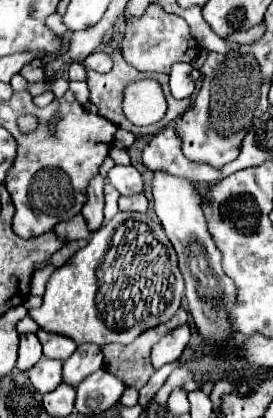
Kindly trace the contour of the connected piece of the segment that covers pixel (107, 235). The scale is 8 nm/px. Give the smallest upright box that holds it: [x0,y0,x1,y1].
[30,212,184,344]

